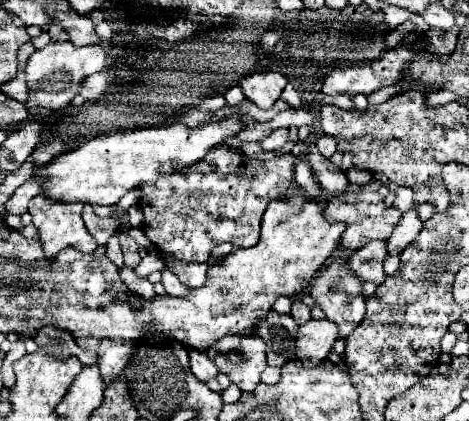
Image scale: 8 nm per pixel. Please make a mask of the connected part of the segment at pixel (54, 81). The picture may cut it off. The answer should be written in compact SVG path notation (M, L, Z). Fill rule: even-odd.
M52 42L42 50L36 50L24 68L26 82L29 93L24 106L26 108L34 108L34 106L42 106L48 110L60 110L64 106L70 104L70 100L78 94L78 88L82 86L82 82L94 74L104 70L104 62L106 62L106 54L102 46L84 46L78 48L72 42Z

